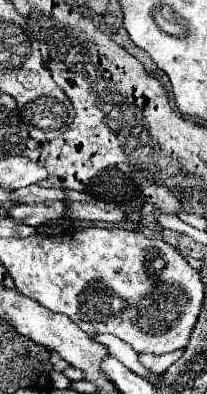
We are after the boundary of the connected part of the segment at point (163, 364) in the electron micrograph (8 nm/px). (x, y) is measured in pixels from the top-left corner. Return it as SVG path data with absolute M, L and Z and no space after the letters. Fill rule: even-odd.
M176 350L162 356L154 356L154 354L142 354L140 356L140 364L152 374L152 376L161 376L174 364L183 354L183 350Z

